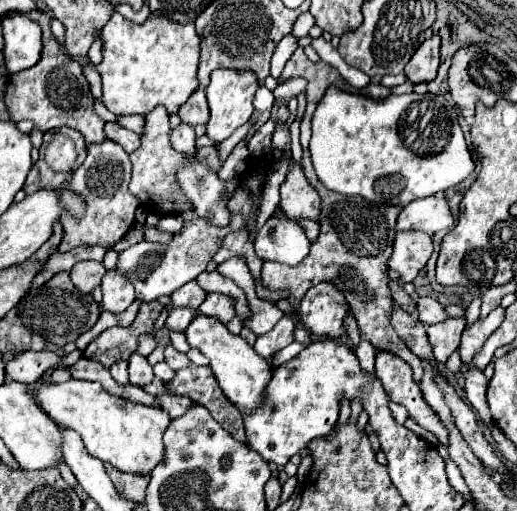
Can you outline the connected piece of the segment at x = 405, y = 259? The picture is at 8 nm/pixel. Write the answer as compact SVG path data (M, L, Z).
M398 232L394 252L390 256L390 270L398 272L402 282L412 282L432 256L432 238L426 232Z

